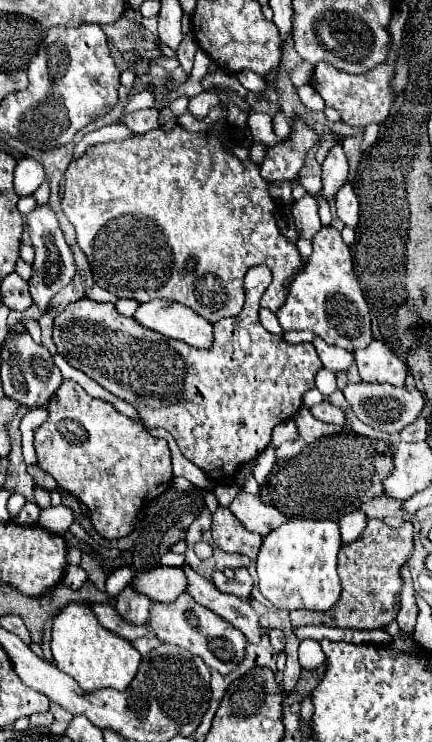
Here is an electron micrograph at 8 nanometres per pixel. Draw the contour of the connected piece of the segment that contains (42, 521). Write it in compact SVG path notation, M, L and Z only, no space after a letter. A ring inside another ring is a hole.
M65 505L53 507L53 514L49 514L49 509L43 511L43 516L39 517L38 524L45 529L50 529L52 533L64 533L69 525L73 523L73 513Z

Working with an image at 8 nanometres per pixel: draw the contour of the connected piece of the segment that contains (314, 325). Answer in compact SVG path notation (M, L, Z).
M321 227L313 237L313 253L289 287L287 301L275 311L279 325L285 331L309 329L323 337L329 345L345 351L355 351L371 343L371 313L363 297L361 285L353 271L349 247L343 243L341 233L333 227Z

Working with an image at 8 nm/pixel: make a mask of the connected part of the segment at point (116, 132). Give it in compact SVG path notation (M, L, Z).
M115 123L115 125L101 127L101 129L93 131L93 133L87 133L75 145L73 159L79 159L87 151L87 147L93 147L93 145L99 145L99 143L107 143L107 141L123 141L123 139L129 139L129 137L135 137L135 133L131 129L127 129L123 123Z

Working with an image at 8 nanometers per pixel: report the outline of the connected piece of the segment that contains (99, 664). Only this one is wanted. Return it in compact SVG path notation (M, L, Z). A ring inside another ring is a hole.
M69 603L53 619L51 653L55 665L67 675L71 675L85 693L105 687L123 691L129 685L129 681L135 677L141 661L139 651L127 639L107 633L107 629L103 629L99 621L95 621L95 617L87 613L87 605L79 605L79 603Z

